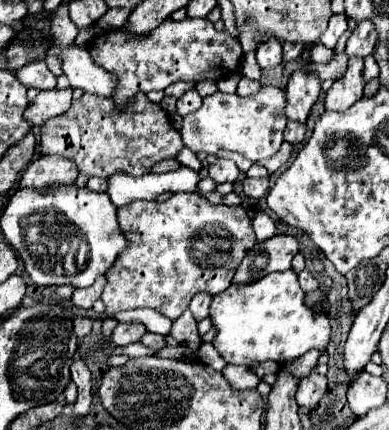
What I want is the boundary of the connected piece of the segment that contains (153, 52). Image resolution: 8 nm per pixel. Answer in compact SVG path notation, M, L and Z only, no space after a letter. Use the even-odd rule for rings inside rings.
M184 19L184 21L164 21L148 37L124 37L122 31L112 29L106 35L94 37L98 41L88 45L90 57L96 65L118 77L116 93L112 93L116 109L124 109L126 101L136 93L164 91L170 83L190 81L198 83L204 79L220 79L228 73L236 73L242 59L242 47L236 43L228 31L218 33L208 19Z

